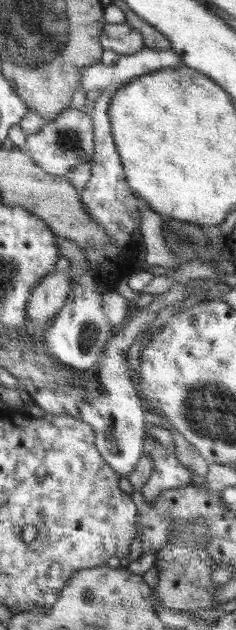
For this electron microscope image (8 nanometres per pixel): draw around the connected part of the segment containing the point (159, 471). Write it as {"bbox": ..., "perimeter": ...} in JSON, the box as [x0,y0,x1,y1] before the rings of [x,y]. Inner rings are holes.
{"bbox":[141,429,195,503],"perimeter":[[[144,429],[142,432],[144,433],[142,455],[150,457],[153,462],[151,478],[141,489],[145,501],[153,503],[155,497],[167,489],[193,484],[192,476],[195,472],[181,464],[175,455],[167,448],[163,448],[153,436],[144,432]]]}

